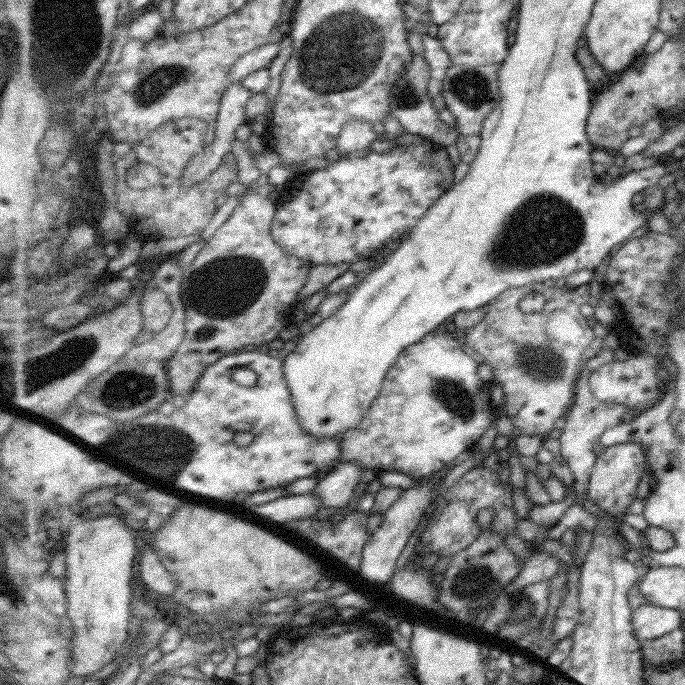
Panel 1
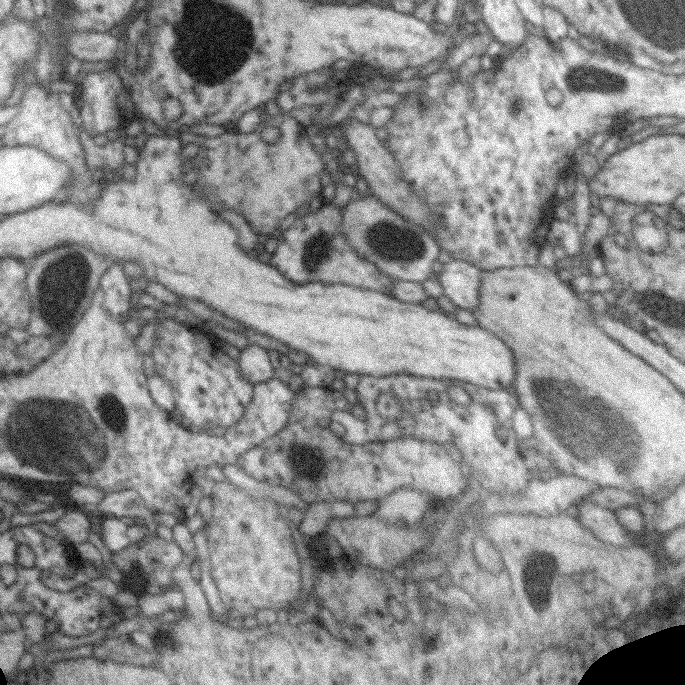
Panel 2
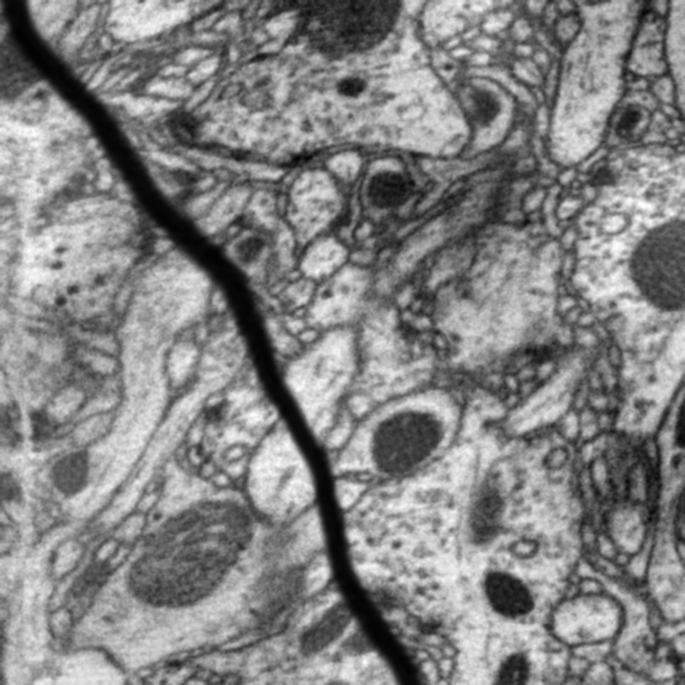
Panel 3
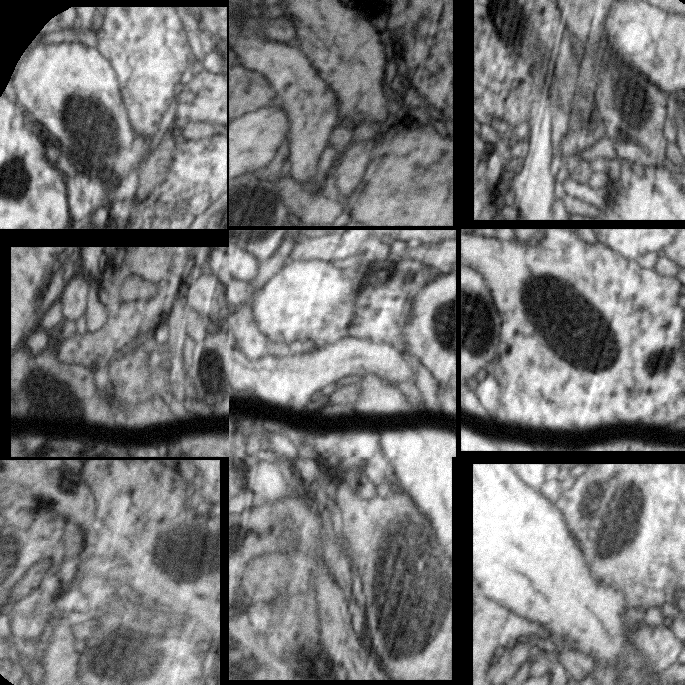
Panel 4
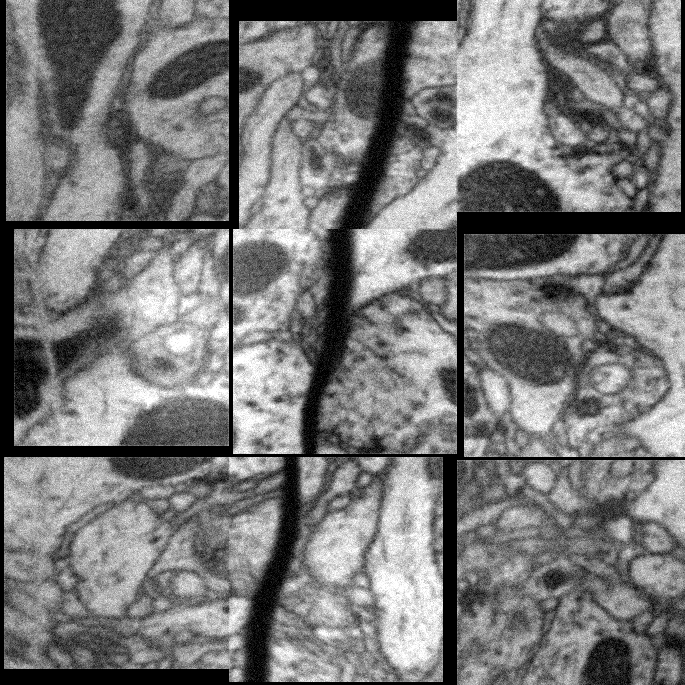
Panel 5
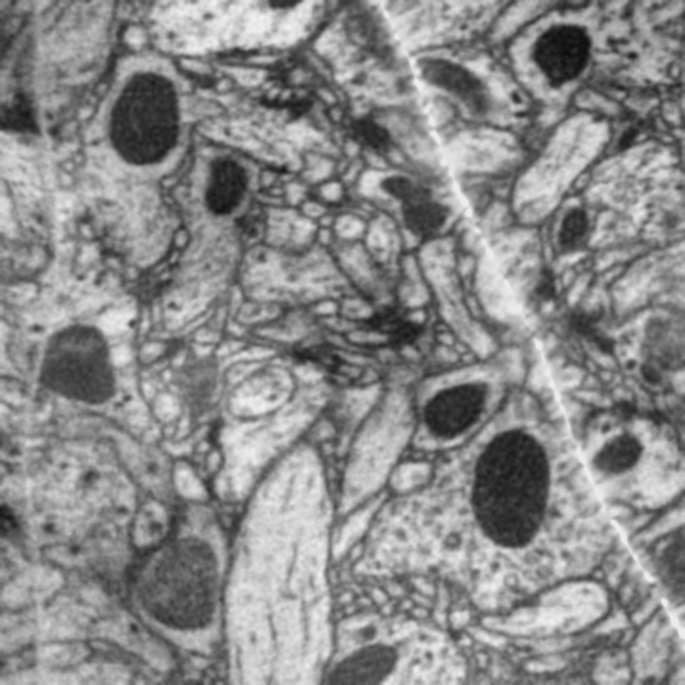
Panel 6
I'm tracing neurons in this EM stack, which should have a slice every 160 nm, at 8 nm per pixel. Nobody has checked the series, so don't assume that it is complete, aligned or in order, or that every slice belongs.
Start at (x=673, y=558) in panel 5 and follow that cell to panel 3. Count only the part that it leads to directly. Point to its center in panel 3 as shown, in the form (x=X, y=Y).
(x=588, y=620)

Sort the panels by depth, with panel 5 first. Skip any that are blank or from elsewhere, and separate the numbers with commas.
5, 1, 2, 3, 4, 6

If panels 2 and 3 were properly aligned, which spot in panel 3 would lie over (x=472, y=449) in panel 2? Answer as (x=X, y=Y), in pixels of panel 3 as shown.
(x=197, y=427)

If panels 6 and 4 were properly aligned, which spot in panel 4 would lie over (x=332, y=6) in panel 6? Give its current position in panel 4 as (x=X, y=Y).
(x=50, y=151)

